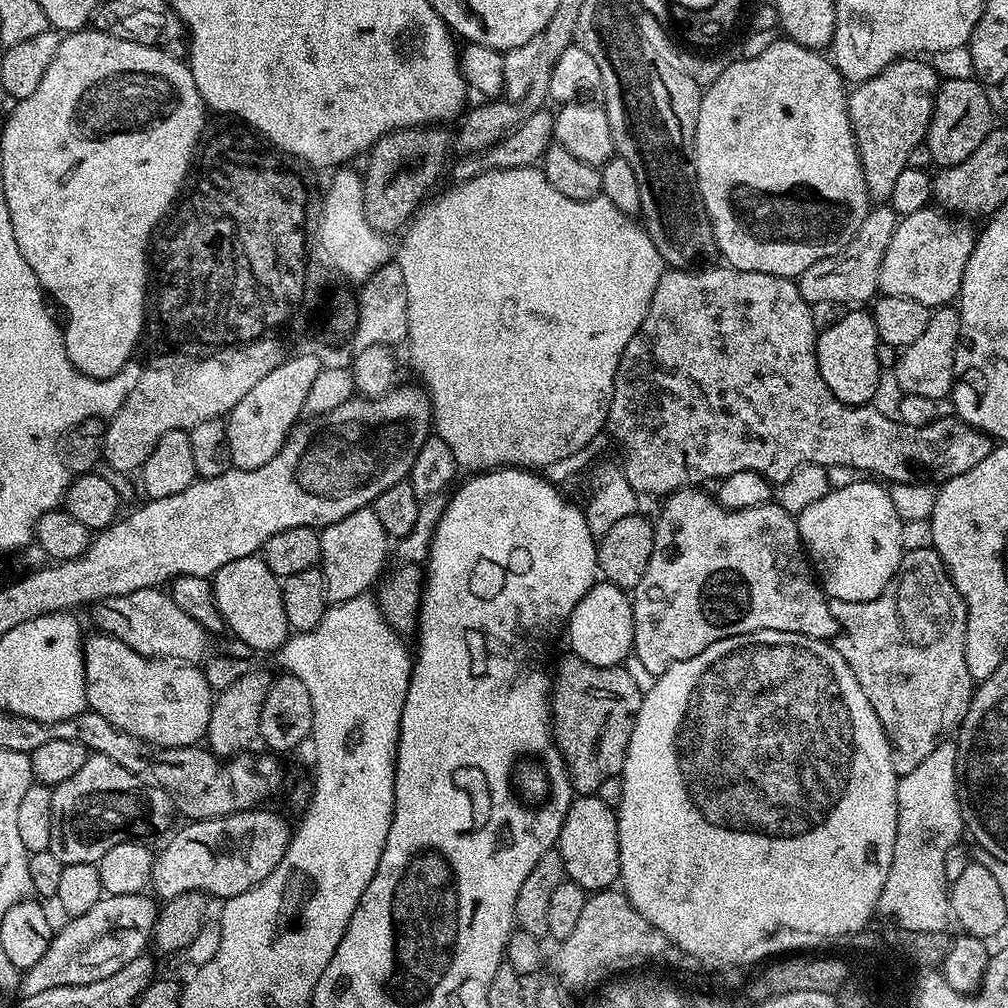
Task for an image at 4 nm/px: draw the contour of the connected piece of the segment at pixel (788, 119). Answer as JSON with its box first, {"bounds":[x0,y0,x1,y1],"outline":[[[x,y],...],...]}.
{"bounds":[694,38,870,278],"outline":[[[778,38],[774,42],[770,42],[770,46],[766,46],[766,50],[762,50],[762,54],[757,56],[744,56],[743,59],[736,60],[734,63],[727,65],[722,74],[714,80],[712,84],[703,89],[700,98],[700,109],[698,110],[698,122],[696,123],[696,142],[694,145],[694,159],[696,162],[696,177],[698,178],[698,190],[702,194],[702,202],[706,214],[712,223],[712,238],[714,241],[714,248],[717,253],[721,252],[724,255],[723,263],[730,268],[737,268],[743,272],[761,272],[762,274],[774,274],[775,276],[787,276],[789,278],[797,278],[802,275],[803,271],[808,266],[813,266],[814,262],[818,262],[822,258],[830,258],[831,255],[838,254],[846,247],[847,243],[854,238],[858,232],[859,227],[863,224],[863,219],[866,218],[870,209],[870,197],[868,194],[868,187],[866,186],[866,178],[862,170],[862,162],[860,161],[860,151],[856,145],[856,139],[852,133],[852,123],[848,117],[848,92],[846,91],[846,81],[840,75],[835,64],[823,51],[807,48],[798,42],[789,40],[787,38]]]}

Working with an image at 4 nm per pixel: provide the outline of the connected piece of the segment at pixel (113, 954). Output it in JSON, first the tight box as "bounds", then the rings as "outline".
{"bounds":[19,892,157,996],"outline":[[[144,892],[101,896],[86,914],[73,916],[64,922],[68,924],[58,928],[42,958],[23,973],[19,991],[24,996],[33,996],[58,986],[86,986],[110,978],[126,962],[145,955],[144,947],[149,947],[152,939],[157,911],[157,901]]]}

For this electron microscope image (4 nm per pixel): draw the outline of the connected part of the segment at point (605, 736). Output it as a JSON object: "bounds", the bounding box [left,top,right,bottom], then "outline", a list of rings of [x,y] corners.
{"bounds":[552,656,642,794],"outline":[[[565,656],[552,681],[552,735],[572,777],[573,789],[580,794],[596,794],[602,779],[600,752],[608,752],[609,762],[616,767],[613,769],[624,767],[624,751],[634,730],[642,693],[627,667],[590,666],[582,658]]]}

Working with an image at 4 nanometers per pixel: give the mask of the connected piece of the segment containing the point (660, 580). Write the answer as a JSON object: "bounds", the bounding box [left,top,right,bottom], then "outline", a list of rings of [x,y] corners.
{"bounds":[630,486,839,676],"outline":[[[696,486],[679,488],[678,491],[663,497],[661,504],[664,505],[660,508],[660,517],[655,517],[654,520],[656,533],[654,534],[654,550],[650,554],[650,566],[646,566],[646,574],[642,574],[642,582],[638,582],[638,586],[631,589],[630,592],[632,613],[634,614],[632,646],[638,662],[642,662],[642,666],[646,666],[646,670],[650,670],[650,674],[661,676],[663,672],[670,670],[670,666],[674,666],[674,662],[694,658],[694,654],[702,654],[702,650],[714,646],[714,642],[722,642],[726,638],[738,634],[750,634],[758,630],[782,630],[790,634],[805,636],[811,640],[828,642],[839,632],[838,622],[834,618],[834,614],[830,614],[829,598],[825,595],[824,589],[821,588],[813,565],[804,551],[804,544],[800,541],[796,516],[793,513],[788,513],[782,505],[776,503],[759,504],[753,508],[726,509],[722,507],[715,495],[708,493],[707,496],[704,490]]]}

